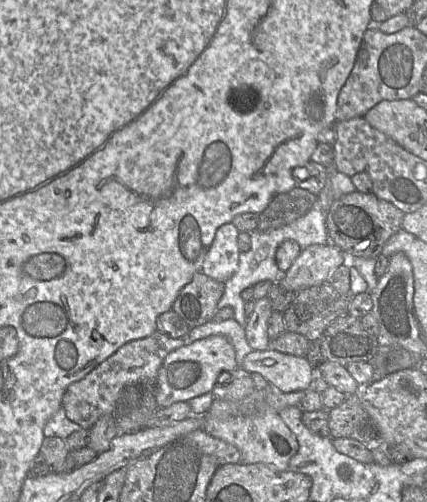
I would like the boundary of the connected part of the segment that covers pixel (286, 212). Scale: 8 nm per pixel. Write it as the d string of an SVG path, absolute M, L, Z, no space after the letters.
M298 186L286 193L279 194L260 213L258 229L269 231L294 222L312 208L317 197L317 194Z

